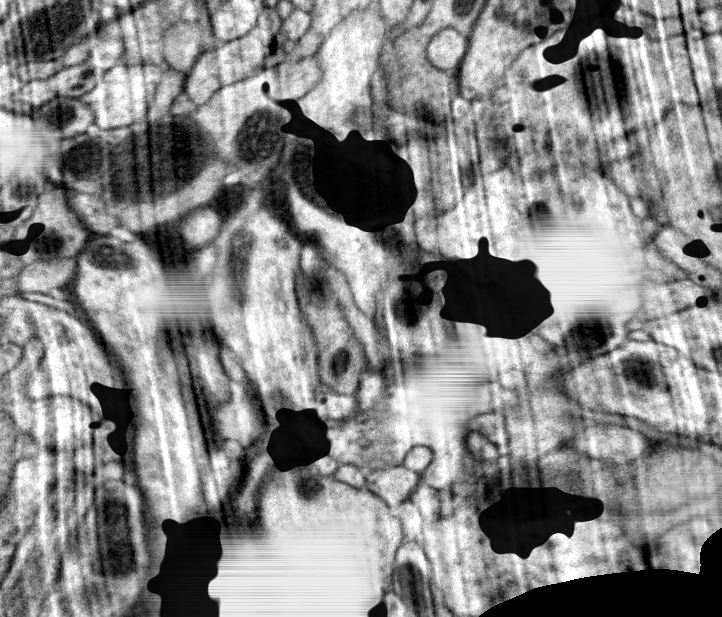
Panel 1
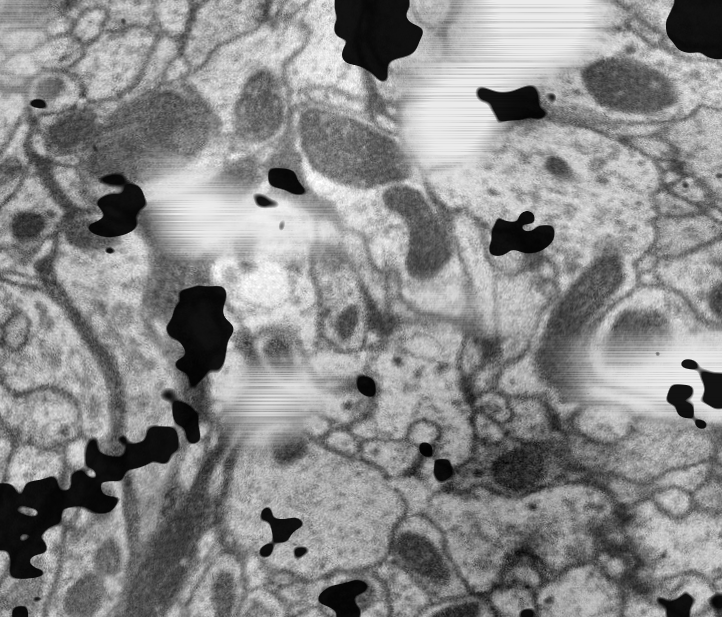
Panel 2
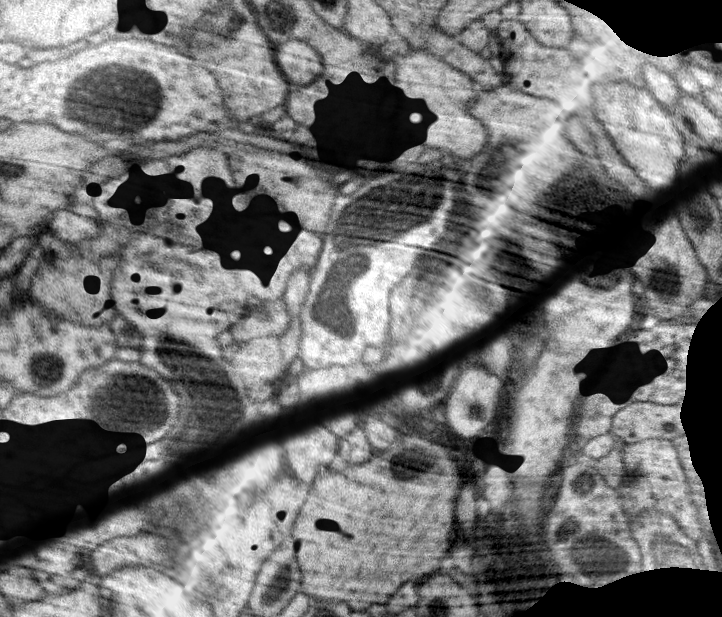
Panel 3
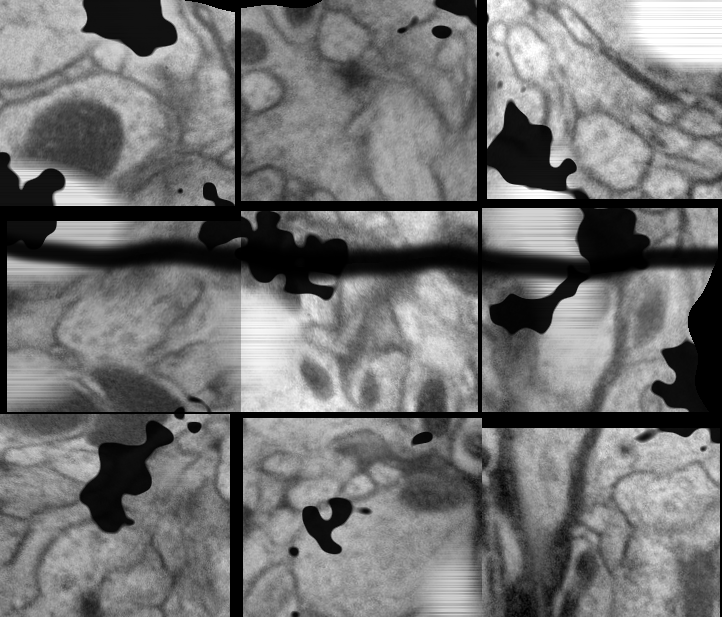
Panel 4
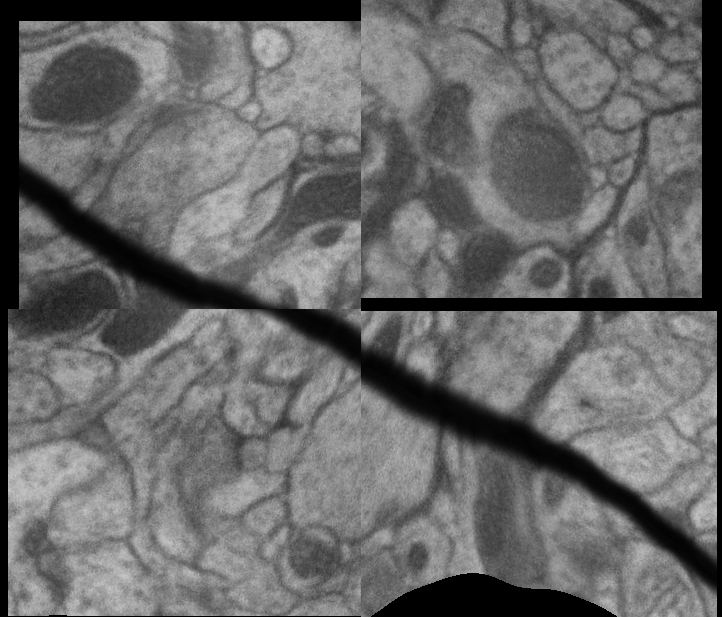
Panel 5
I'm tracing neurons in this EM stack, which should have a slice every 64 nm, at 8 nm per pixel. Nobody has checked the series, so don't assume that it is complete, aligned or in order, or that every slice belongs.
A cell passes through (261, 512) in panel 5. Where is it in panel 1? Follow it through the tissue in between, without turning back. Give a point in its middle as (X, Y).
(414, 582)

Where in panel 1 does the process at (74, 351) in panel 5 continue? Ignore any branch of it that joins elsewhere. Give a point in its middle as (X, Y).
(612, 442)

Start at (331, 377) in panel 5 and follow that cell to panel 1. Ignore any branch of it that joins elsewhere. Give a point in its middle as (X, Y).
(397, 486)

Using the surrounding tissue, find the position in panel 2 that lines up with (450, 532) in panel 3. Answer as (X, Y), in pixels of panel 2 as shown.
(221, 517)

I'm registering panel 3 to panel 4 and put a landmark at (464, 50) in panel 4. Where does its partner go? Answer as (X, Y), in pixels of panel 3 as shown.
(484, 31)

